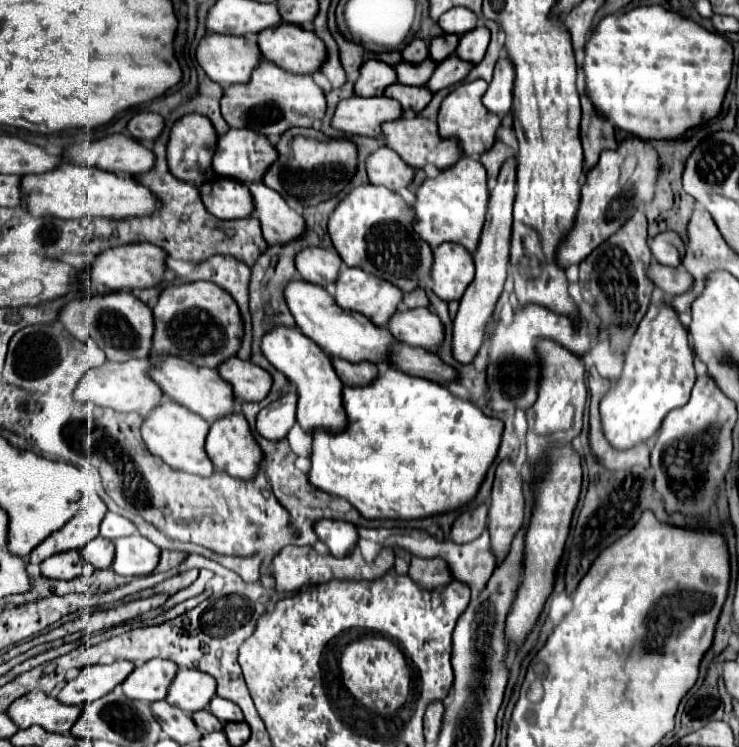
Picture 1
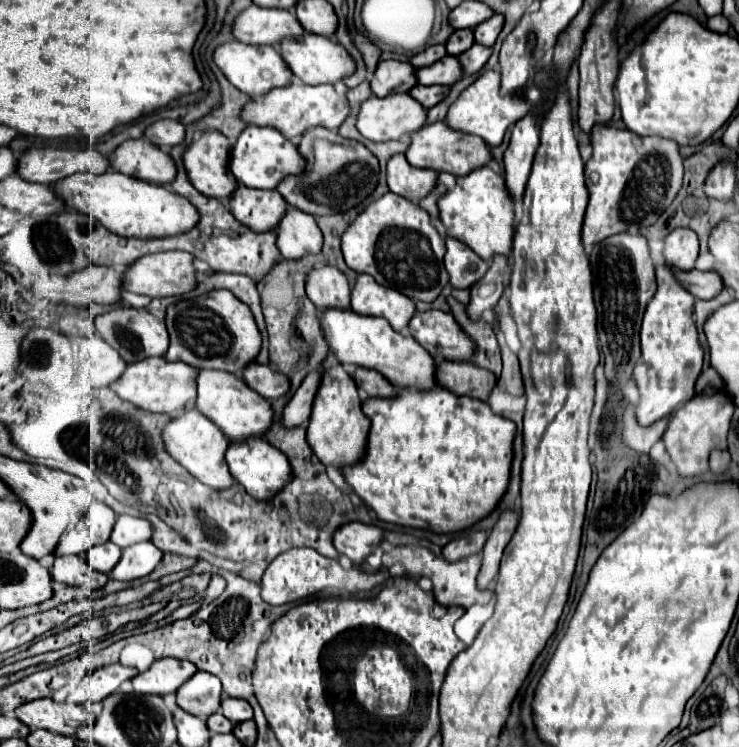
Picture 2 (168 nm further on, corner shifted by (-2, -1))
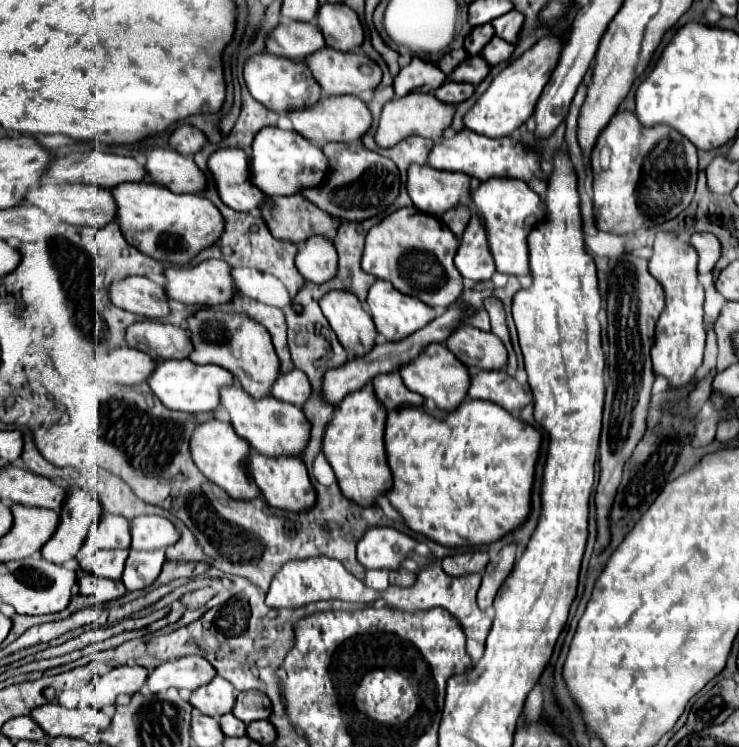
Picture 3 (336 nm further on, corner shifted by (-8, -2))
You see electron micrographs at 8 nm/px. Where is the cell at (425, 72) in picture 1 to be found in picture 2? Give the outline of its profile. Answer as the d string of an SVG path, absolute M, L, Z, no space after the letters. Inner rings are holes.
M445 56L443 60L417 70L417 80L423 86L431 86L431 84L453 86L457 80L461 80L461 76L463 76L463 68L457 56Z

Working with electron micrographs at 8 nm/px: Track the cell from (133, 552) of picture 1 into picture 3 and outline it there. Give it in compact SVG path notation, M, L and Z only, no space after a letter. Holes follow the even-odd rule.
M131 551L129 561L125 563L123 571L123 583L129 591L145 589L149 587L157 575L161 573L161 567L165 563L165 551Z

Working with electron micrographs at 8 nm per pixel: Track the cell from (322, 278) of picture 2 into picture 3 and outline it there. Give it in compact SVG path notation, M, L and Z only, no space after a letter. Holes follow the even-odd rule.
M329 291L319 299L319 305L345 349L365 353L373 347L377 331L367 309L351 291Z

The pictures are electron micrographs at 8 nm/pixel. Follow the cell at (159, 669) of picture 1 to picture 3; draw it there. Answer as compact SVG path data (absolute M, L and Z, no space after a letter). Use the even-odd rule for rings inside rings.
M179 657L175 661L161 663L153 673L147 677L147 689L151 693L165 691L169 687L175 689L189 689L195 691L197 687L209 683L217 671L211 667L211 663L203 657Z

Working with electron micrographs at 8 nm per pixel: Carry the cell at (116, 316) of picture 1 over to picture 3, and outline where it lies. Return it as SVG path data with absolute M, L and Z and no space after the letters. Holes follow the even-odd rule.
M157 319L137 321L125 331L127 345L147 353L155 363L165 359L185 359L189 355L189 333Z

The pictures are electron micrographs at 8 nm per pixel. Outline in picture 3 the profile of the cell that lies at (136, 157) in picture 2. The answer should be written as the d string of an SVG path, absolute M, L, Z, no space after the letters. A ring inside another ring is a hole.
M149 149L145 171L151 181L171 189L173 193L199 193L205 189L203 171L199 171L191 157L185 157L173 149Z

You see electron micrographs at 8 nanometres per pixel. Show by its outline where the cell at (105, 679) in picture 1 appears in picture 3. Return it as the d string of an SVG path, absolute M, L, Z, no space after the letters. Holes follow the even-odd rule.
M121 665L111 669L107 675L103 675L99 679L99 683L93 687L91 693L91 707L95 709L103 709L105 705L113 705L115 697L121 693L137 693L141 689L141 685L147 679L147 669L145 667L129 667L129 665Z

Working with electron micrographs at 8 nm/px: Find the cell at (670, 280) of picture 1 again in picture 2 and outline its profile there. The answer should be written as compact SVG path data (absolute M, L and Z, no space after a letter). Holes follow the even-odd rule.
M689 270L689 272L677 272L681 284L695 296L695 298L711 298L717 296L723 290L723 280L719 280L717 272L701 272L701 270Z

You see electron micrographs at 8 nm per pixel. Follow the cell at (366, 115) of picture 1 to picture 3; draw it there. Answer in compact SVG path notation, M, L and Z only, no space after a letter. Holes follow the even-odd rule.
M409 93L407 97L385 103L381 117L379 117L377 131L375 131L375 141L381 149L389 149L389 147L397 145L401 139L407 139L413 135L437 141L437 139L441 139L443 131L451 125L453 113L455 113L455 107L437 101L431 93Z

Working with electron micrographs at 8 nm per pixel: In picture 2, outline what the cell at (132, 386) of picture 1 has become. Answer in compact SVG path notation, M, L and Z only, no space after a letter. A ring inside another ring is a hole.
M145 358L129 364L123 376L109 388L115 390L123 400L133 402L135 406L147 412L167 412L175 416L195 404L195 376L199 372L201 368L189 366L185 362L169 362L165 358Z

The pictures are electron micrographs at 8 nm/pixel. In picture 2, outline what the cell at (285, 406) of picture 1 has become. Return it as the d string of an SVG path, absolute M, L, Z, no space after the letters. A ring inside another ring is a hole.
M313 370L305 376L299 390L293 394L289 404L283 412L283 424L285 426L301 426L307 424L311 416L311 404L315 400L315 392L319 390L319 376L323 376L323 370Z

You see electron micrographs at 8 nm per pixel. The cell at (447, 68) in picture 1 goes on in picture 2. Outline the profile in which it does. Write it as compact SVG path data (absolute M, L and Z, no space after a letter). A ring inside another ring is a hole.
M473 44L473 48L463 52L459 56L459 60L461 60L465 74L477 74L487 64L491 52L493 52L493 48L483 48L481 44Z

